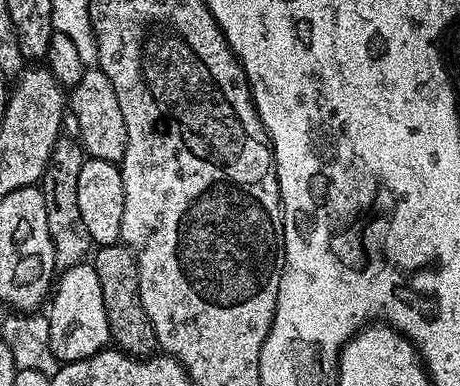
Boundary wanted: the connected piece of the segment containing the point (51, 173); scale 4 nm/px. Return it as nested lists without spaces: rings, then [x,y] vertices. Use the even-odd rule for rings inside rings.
[[[62,136],[57,139],[51,160],[47,160],[47,168],[39,183],[43,200],[47,204],[47,232],[51,236],[53,257],[56,265],[61,268],[84,263],[91,250],[89,233],[83,225],[83,216],[79,216],[79,172],[87,155],[80,141],[70,138]]]

